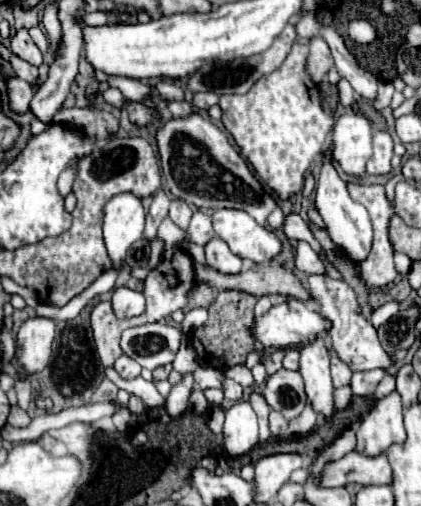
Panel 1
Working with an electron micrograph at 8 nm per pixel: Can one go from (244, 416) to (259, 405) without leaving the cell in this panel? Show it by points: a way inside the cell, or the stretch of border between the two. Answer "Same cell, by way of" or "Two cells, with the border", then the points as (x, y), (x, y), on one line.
Two cells, with the border (248, 399), (258, 418), (260, 443)

